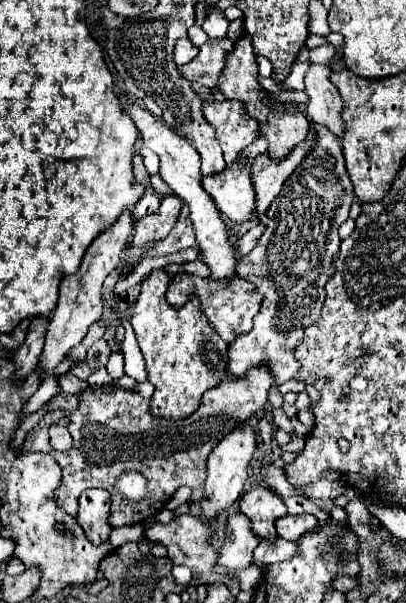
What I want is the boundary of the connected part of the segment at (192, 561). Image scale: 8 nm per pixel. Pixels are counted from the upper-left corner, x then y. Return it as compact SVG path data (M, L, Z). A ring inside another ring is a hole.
M182 514L180 518L174 518L170 524L152 522L152 524L144 530L144 536L146 536L150 542L162 542L162 544L168 548L168 552L170 552L170 560L172 560L174 564L188 566L192 572L206 572L206 570L210 570L210 568L216 564L218 552L216 552L216 548L214 548L214 544L212 544L210 526L208 526L206 522L202 522L200 518Z

